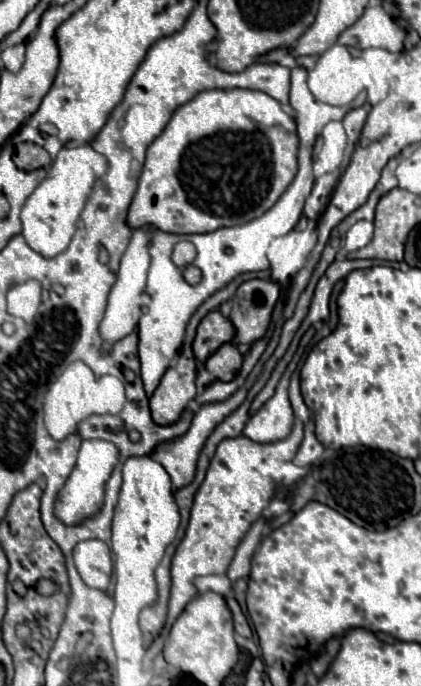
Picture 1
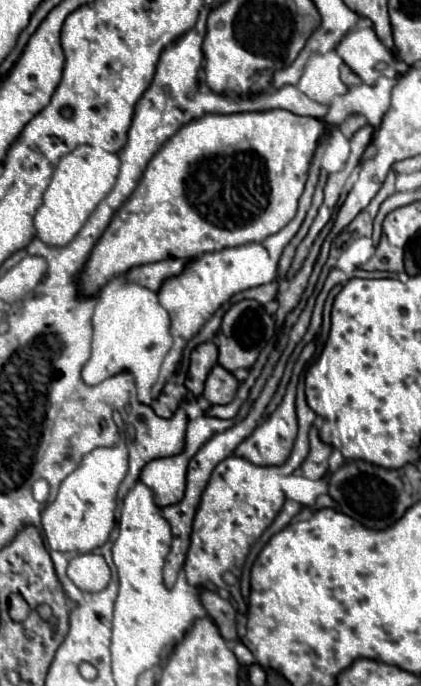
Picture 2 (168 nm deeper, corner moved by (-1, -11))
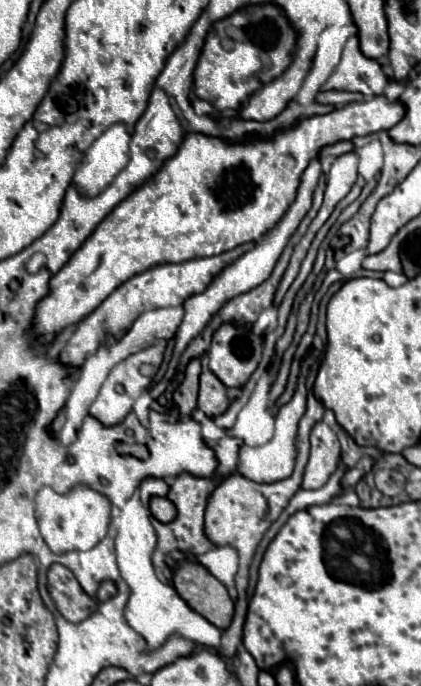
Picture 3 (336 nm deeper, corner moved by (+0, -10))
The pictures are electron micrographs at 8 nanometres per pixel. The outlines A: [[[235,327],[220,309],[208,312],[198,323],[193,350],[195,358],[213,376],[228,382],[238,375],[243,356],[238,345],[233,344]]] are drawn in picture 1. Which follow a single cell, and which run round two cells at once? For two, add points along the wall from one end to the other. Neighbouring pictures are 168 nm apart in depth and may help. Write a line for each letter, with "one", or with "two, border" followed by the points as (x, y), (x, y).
A: two, border (232, 341), (226, 341), (202, 362)

